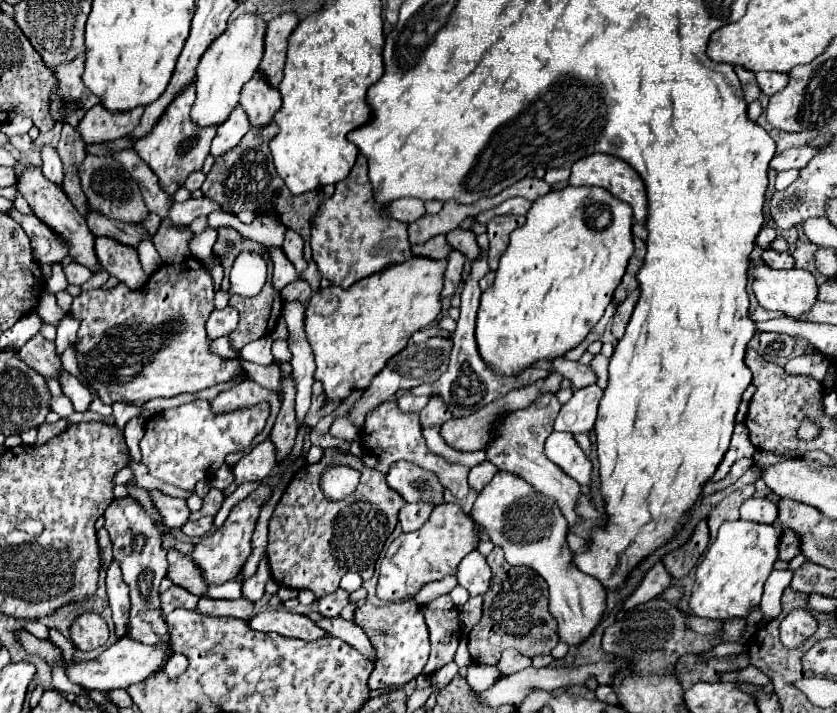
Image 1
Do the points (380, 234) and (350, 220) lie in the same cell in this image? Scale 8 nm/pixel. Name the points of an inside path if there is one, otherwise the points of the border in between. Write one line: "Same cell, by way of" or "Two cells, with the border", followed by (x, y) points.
Same cell, by way of (365, 226)

